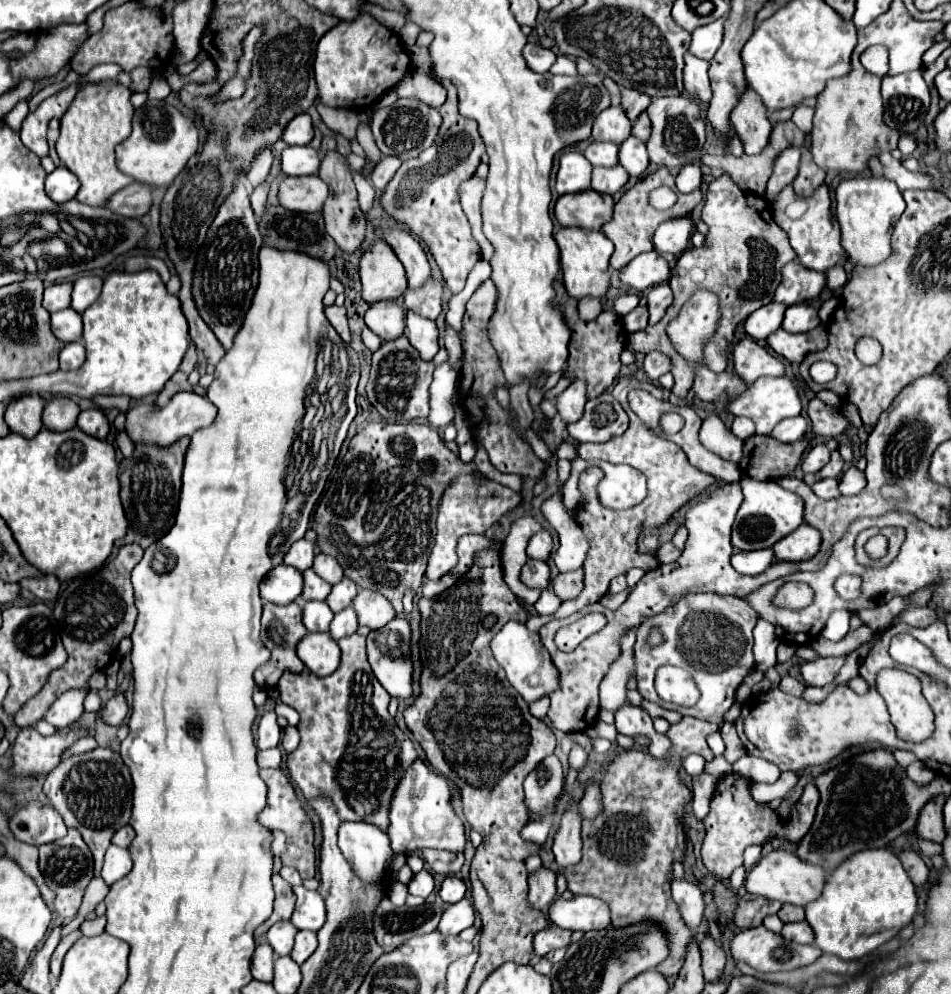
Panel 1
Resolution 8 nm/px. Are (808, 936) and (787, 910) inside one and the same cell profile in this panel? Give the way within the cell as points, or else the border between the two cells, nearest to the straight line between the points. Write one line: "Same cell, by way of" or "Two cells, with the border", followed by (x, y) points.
Two cells, with the border (785, 924), (806, 920)

